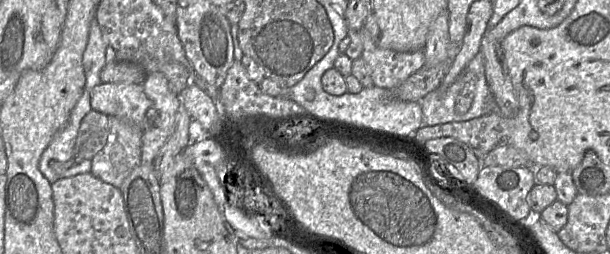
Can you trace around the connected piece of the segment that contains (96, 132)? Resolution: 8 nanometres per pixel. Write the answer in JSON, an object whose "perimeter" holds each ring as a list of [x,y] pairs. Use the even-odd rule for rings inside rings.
{"perimeter":[[[91,110],[82,119],[75,147],[75,161],[92,160],[107,143],[110,133],[109,116]]]}

